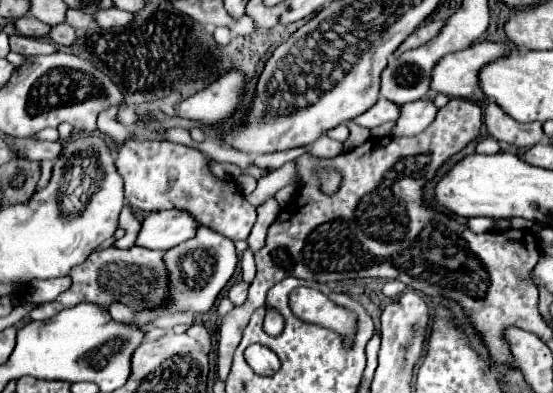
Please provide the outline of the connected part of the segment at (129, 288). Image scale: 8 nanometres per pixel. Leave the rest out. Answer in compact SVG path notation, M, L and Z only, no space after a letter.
M112 246L104 250L96 250L88 256L84 264L76 266L76 270L70 272L72 278L70 290L60 294L50 304L40 304L40 308L32 310L30 318L42 322L56 316L60 310L76 306L80 302L96 302L104 308L108 308L110 302L122 302L136 310L158 306L164 300L168 288L168 272L164 270L162 256L164 256L162 250L148 250L140 246L132 246L128 250L118 250Z

